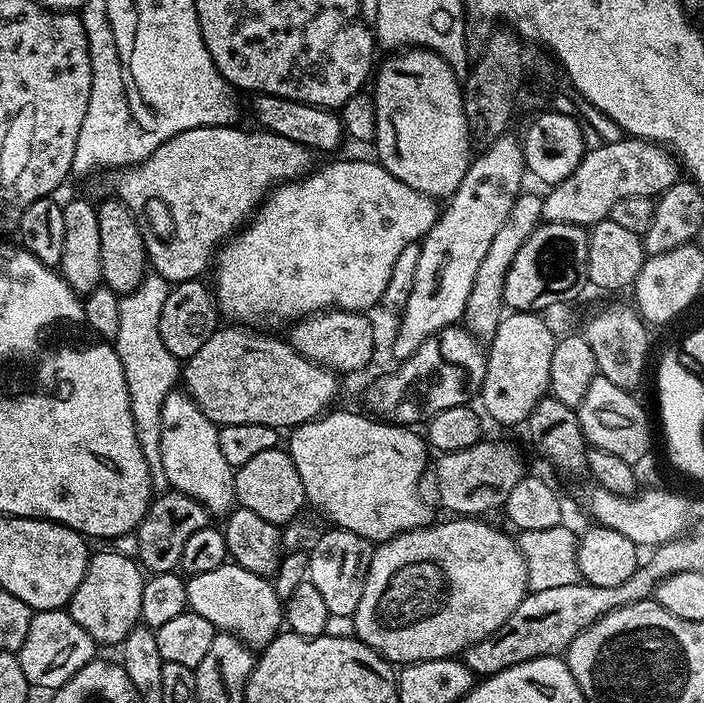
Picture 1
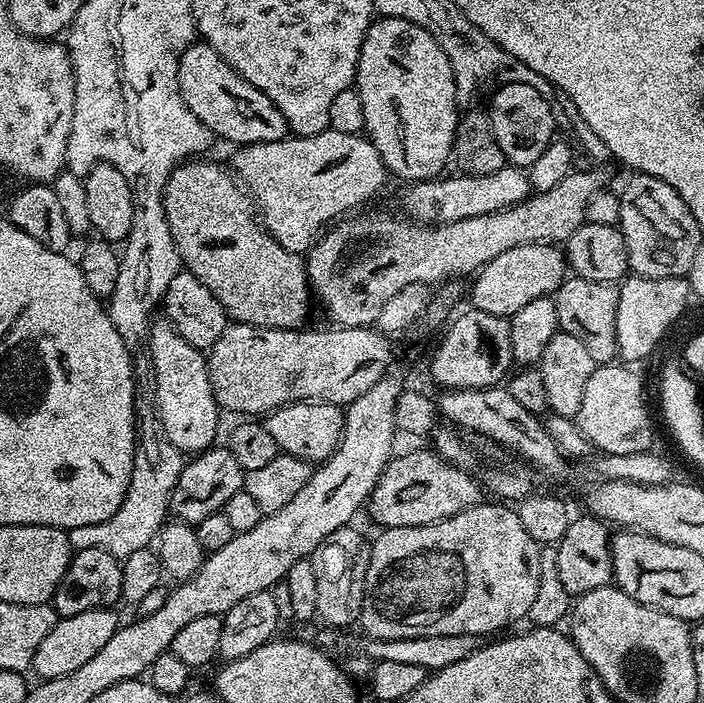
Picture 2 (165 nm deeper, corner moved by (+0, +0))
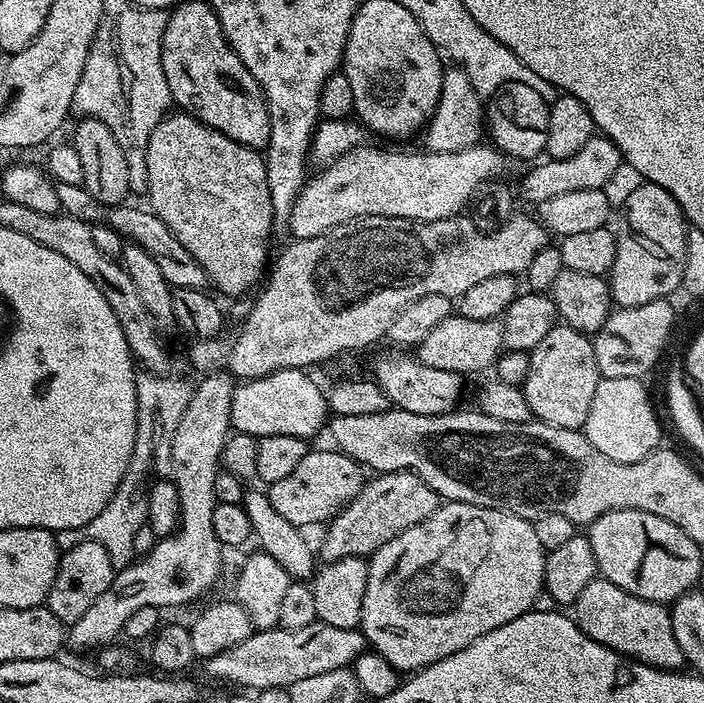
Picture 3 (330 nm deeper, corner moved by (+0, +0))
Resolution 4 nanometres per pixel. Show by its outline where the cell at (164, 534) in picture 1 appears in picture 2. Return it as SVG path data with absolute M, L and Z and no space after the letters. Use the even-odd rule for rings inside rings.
M213 446L207 448L205 452L193 455L185 463L182 474L178 474L178 482L174 482L174 490L168 499L171 515L175 519L183 520L185 524L193 526L200 524L202 518L210 518L210 514L223 510L226 502L230 502L230 498L234 498L234 494L244 490L244 474L244 468L238 466L238 458L234 458L234 454L227 446Z

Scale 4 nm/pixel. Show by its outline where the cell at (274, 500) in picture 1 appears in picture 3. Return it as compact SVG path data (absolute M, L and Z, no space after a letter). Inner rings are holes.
M309 450L298 466L286 478L267 485L270 506L286 518L295 528L307 529L307 524L327 525L333 516L343 510L366 483L366 472L354 458L344 452ZM365 475L365 476L364 476Z

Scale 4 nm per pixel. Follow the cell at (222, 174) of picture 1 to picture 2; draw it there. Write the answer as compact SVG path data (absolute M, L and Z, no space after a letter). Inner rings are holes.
M330 127L313 136L292 134L278 142L242 144L233 152L236 153L232 156L231 167L262 213L262 227L278 242L278 246L297 254L307 253L325 226L359 209L356 208L359 204L374 199L383 190L384 183L390 180L388 169L367 135L342 134Z

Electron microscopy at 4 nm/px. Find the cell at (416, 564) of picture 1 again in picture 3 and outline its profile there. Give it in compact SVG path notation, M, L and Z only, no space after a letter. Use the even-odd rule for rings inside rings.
M441 503L422 522L390 538L386 546L372 553L359 631L364 633L367 647L390 662L397 672L415 674L427 664L466 650L482 634L490 634L490 630L498 630L498 626L533 611L535 599L544 592L545 555L538 534L534 534L533 521L497 508Z

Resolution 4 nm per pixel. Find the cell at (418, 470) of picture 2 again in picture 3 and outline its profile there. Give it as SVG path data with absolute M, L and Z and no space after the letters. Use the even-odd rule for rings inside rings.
M405 471L381 472L373 475L360 489L357 496L338 515L333 516L328 521L326 525L328 533L325 534L320 548L318 544L319 559L324 564L329 564L330 562L338 562L342 558L371 557L372 553L378 551L382 546L386 546L386 542L390 542L390 538L410 530L410 526L422 522L430 513L435 512L437 507L438 497L436 492L430 490L430 486L426 486L426 482L422 482L422 478L418 478L414 473Z

